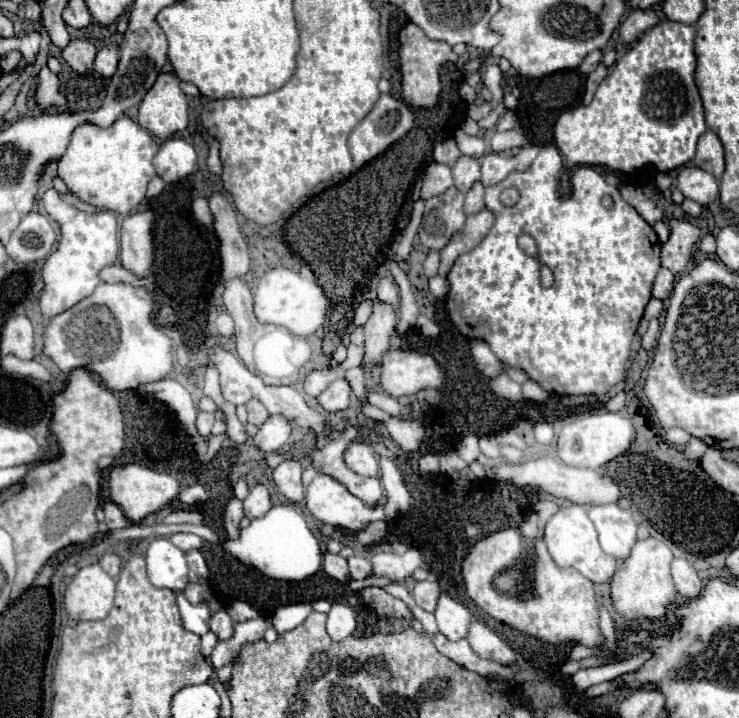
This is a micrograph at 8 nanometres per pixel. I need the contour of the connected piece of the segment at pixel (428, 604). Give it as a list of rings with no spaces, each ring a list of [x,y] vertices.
[[[426,580],[426,582],[416,582],[412,594],[414,594],[416,604],[418,604],[422,610],[434,612],[434,610],[436,610],[436,604],[438,604],[438,598],[440,598],[440,594],[442,594],[442,590],[440,590],[438,580]]]

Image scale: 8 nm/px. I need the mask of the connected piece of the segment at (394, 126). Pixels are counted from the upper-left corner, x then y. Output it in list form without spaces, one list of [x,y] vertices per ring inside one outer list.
[[[382,94],[380,100],[376,102],[376,106],[370,110],[370,114],[348,136],[348,146],[350,146],[356,168],[370,162],[384,150],[388,150],[396,140],[404,138],[412,126],[414,126],[414,112],[408,108],[408,104],[402,100],[396,100],[390,94]]]

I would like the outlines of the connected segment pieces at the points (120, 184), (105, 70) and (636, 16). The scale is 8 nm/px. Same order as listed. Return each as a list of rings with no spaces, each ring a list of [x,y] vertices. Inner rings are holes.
[[[128,116],[118,118],[108,128],[80,124],[70,136],[66,154],[58,160],[58,174],[72,194],[84,204],[128,216],[146,198],[148,182],[154,178],[152,158],[158,152],[156,140]]]
[[[104,46],[98,54],[93,64],[93,71],[104,78],[112,78],[118,68],[118,48],[116,46]]]
[[[634,10],[634,12],[630,12],[628,18],[620,24],[620,40],[622,40],[624,44],[630,44],[630,42],[638,40],[638,36],[640,36],[646,28],[654,26],[656,22],[658,22],[658,18],[656,18],[656,12],[654,12],[654,10]]]

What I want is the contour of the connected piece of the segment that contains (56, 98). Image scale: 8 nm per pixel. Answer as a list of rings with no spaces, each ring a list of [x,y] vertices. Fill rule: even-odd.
[[[42,66],[38,74],[34,100],[42,110],[50,110],[54,106],[56,112],[68,112],[68,100],[64,94],[60,94],[60,80],[48,70],[48,66]]]

